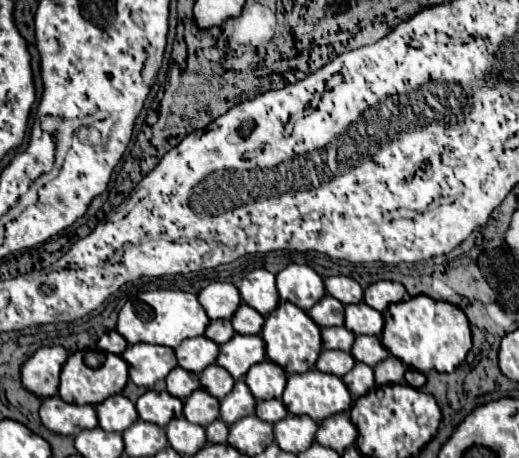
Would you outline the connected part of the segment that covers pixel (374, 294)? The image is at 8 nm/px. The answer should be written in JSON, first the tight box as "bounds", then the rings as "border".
{"bounds":[363,280,405,312],"border":[[[379,280],[375,284],[371,284],[365,290],[363,302],[367,306],[371,306],[377,312],[385,312],[389,304],[393,302],[401,302],[405,298],[405,288],[399,282],[387,282],[387,280]]]}

